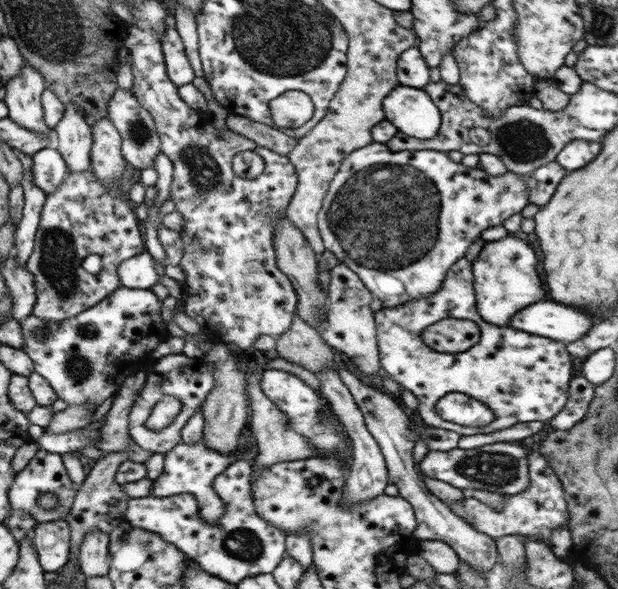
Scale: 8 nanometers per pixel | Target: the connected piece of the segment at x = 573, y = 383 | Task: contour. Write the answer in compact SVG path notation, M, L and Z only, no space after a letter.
M584 375L576 376L569 382L569 397L564 408L552 417L550 424L555 430L570 430L583 420L595 399L595 385Z

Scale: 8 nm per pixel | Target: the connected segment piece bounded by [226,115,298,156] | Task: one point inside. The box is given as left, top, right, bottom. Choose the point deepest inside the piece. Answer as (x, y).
(265, 137)

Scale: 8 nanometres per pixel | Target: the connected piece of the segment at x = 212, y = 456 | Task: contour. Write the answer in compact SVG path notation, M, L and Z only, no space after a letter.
M249 425L243 429L241 436L243 440L240 442L240 449L232 455L217 453L215 450L209 449L204 438L197 443L189 445L186 445L185 442L181 440L172 450L164 454L163 471L162 474L153 481L154 490L152 496L164 498L182 493L193 494L199 506L201 526L217 528L217 520L223 515L225 507L222 505L221 498L214 492L214 479L231 465L232 460L234 460L238 454L242 456L242 453L246 450L250 450L256 442Z

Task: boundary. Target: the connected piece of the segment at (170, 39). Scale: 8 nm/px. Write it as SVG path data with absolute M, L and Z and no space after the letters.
M167 25L162 39L162 52L164 53L167 75L177 87L184 86L194 80L195 72L189 63L185 46L175 27Z

